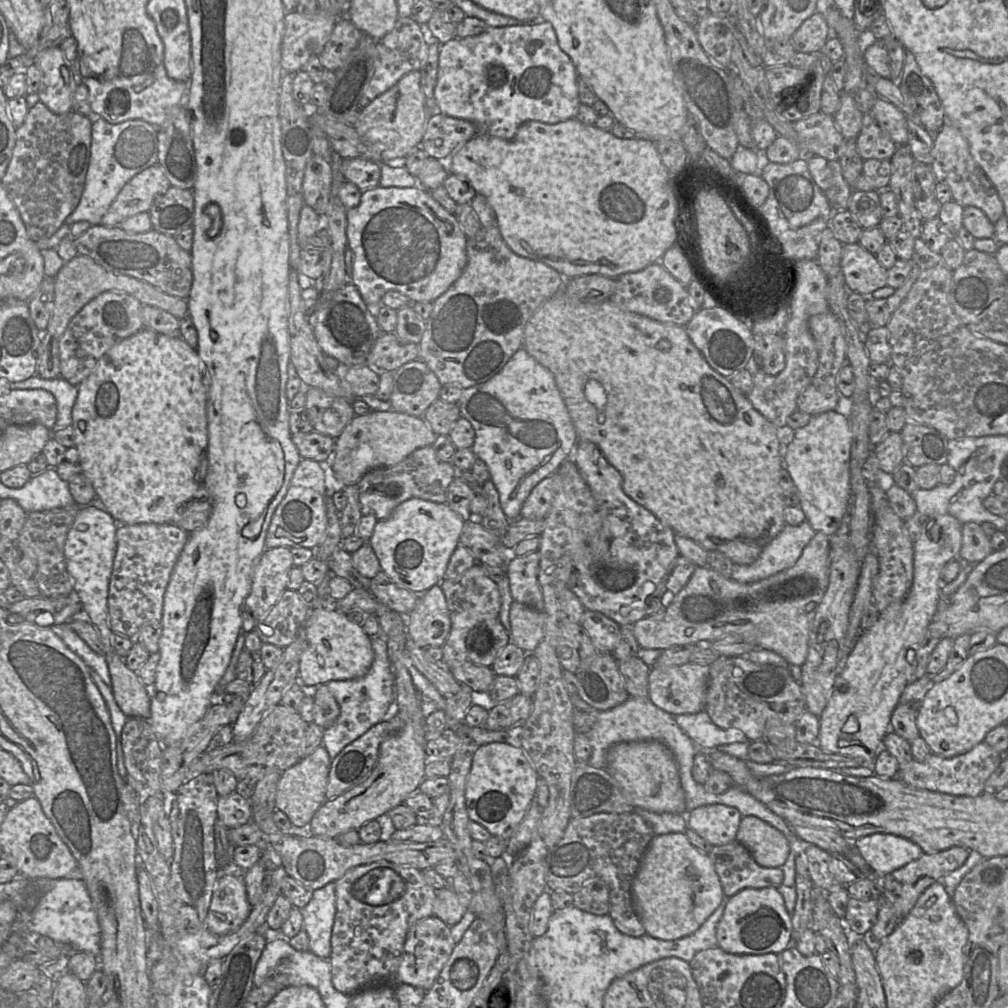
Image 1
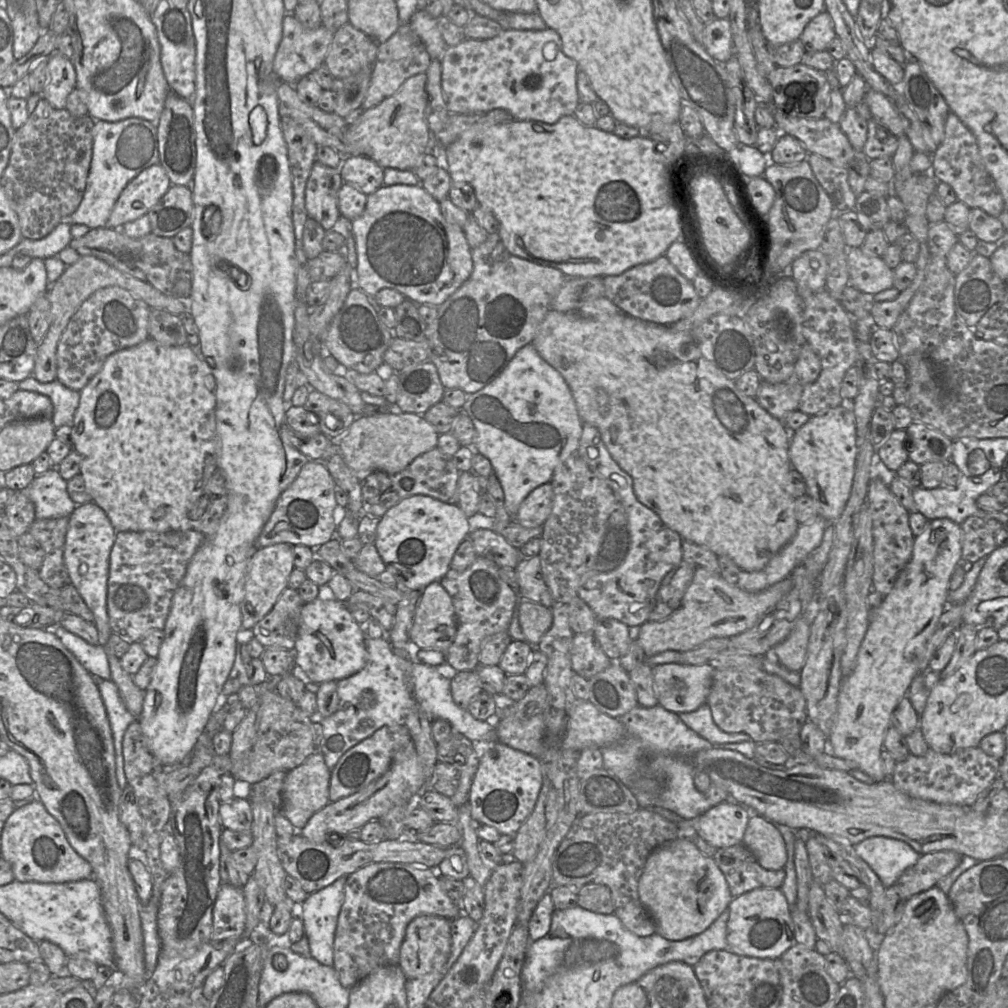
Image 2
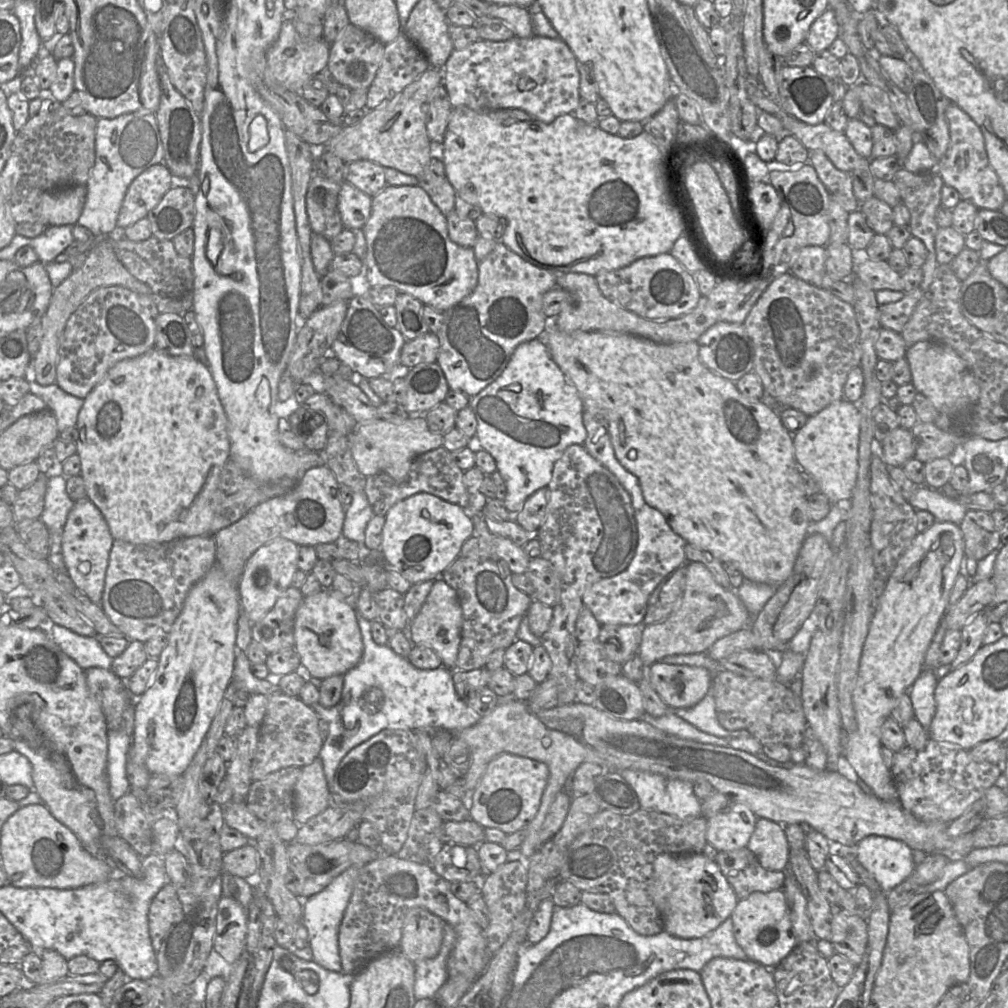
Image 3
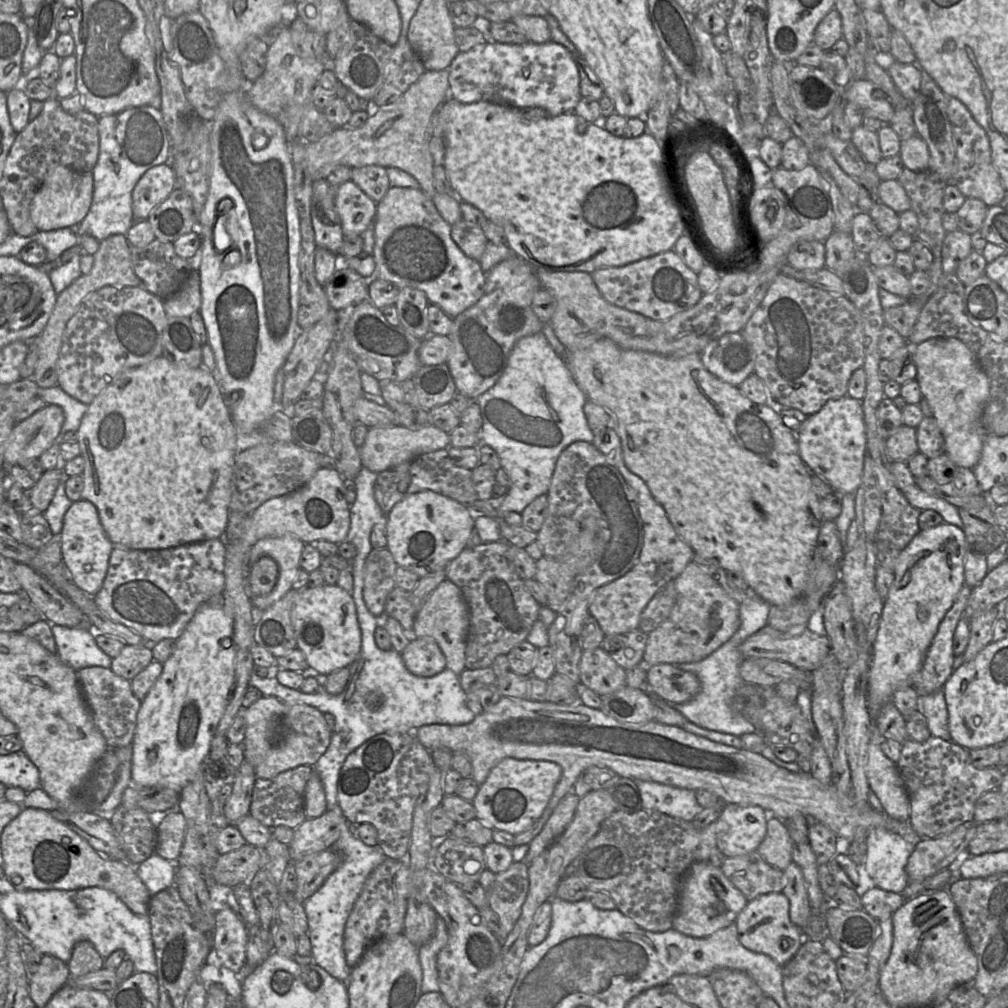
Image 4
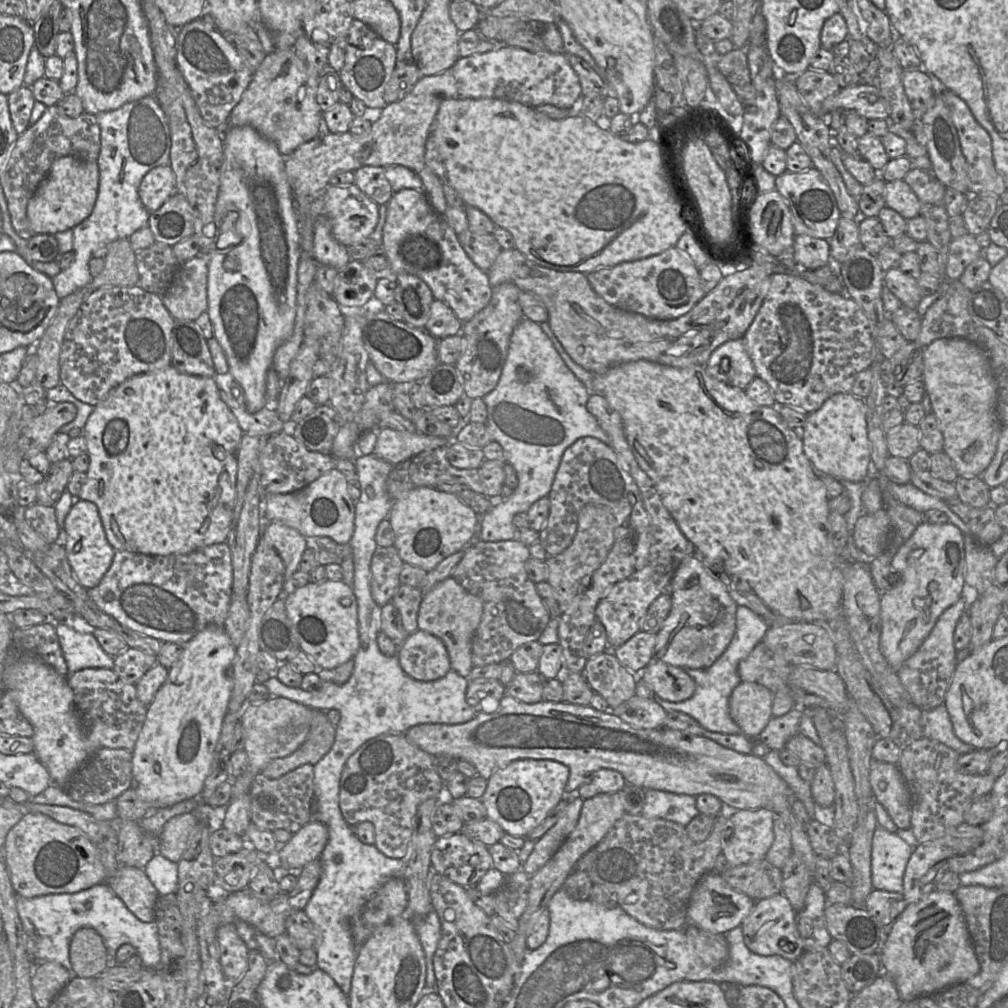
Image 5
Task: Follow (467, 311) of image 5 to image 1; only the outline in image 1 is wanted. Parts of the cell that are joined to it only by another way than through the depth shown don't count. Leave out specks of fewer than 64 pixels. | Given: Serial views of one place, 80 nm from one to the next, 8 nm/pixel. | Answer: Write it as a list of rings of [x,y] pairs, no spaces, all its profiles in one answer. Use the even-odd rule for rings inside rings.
[[[376,186],[362,191],[360,203],[346,210],[347,216],[347,241],[353,252],[353,267],[351,281],[358,289],[363,301],[372,309],[381,305],[381,299],[388,291],[394,290],[406,295],[411,303],[433,302],[442,295],[461,275],[466,262],[467,237],[454,214],[447,211],[423,186],[416,187],[381,187]]]

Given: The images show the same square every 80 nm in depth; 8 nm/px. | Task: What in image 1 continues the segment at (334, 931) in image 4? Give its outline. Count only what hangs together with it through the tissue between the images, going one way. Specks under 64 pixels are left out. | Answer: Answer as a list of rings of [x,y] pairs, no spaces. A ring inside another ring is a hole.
[[[335,882],[314,890],[309,903],[301,909],[303,929],[309,939],[309,951],[330,959],[331,937],[336,915]]]

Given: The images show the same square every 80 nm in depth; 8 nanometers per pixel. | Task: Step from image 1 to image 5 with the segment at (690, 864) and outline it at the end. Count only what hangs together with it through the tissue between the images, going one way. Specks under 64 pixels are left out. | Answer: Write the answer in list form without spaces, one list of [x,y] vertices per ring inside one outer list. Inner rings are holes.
[[[709,872],[699,880],[692,892],[687,910],[687,925],[714,934],[726,934],[735,927],[741,926],[754,905],[754,900],[731,888],[720,874]]]

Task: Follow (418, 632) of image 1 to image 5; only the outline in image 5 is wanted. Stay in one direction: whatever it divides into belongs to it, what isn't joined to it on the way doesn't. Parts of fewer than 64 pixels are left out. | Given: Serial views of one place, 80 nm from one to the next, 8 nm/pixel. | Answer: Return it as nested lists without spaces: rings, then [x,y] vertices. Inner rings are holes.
[[[452,576],[447,577],[426,592],[419,606],[418,629],[439,637],[445,644],[451,669],[467,678],[473,669],[471,651],[472,637],[483,613],[480,598],[468,592]]]

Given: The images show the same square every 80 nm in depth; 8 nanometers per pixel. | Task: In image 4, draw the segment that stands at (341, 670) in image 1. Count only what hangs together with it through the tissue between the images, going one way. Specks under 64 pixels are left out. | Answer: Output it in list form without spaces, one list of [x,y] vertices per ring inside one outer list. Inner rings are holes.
[[[323,584],[298,591],[290,618],[297,648],[304,653],[308,665],[325,675],[329,675],[334,670],[349,667],[357,658],[361,648],[361,631],[351,593],[337,584]]]

